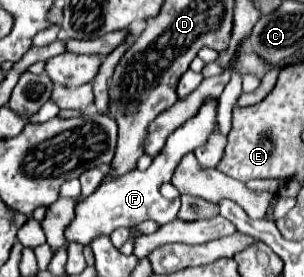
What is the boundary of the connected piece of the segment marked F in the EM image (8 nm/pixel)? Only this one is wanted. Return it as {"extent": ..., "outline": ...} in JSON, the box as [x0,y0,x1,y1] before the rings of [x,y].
{"extent":[65,97,219,245],"outline":[[[209,97],[207,101],[203,101],[199,111],[167,137],[167,143],[163,145],[159,155],[153,157],[153,163],[151,163],[151,167],[147,171],[135,169],[131,173],[125,173],[123,177],[109,179],[95,193],[91,193],[87,199],[79,201],[77,207],[75,207],[75,219],[71,221],[71,225],[65,231],[67,243],[69,241],[79,241],[83,245],[89,245],[95,237],[99,237],[103,233],[111,233],[117,227],[133,227],[133,225],[137,225],[137,223],[141,223],[145,219],[153,219],[159,225],[177,219],[179,199],[167,201],[159,193],[161,185],[171,181],[179,161],[187,153],[191,153],[197,147],[207,143],[207,139],[211,137],[211,133],[215,131],[215,125],[217,125],[217,105],[219,105],[219,101],[215,97]]]}

